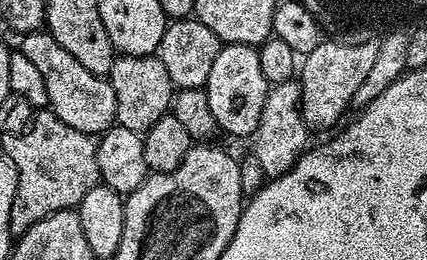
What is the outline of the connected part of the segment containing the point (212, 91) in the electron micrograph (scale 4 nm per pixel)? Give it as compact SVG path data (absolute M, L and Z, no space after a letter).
M227 43L216 53L216 62L208 73L208 81L204 88L208 97L208 106L212 109L212 117L216 117L219 132L227 131L230 135L253 136L254 130L260 125L260 113L264 113L264 101L268 85L264 81L264 73L260 73L260 57L257 47Z

